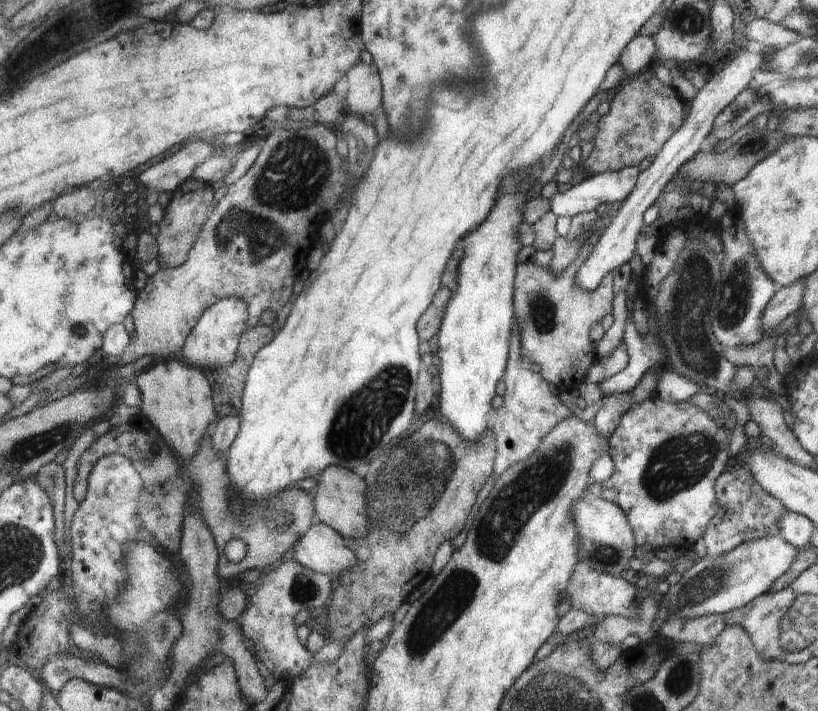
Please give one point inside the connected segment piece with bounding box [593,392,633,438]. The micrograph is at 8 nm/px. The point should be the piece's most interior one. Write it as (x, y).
(613, 406)

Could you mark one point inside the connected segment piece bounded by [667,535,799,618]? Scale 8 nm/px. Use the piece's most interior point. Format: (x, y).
(713, 585)

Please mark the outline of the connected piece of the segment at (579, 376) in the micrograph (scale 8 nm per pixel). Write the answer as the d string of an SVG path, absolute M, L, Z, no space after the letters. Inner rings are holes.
M595 232L580 251L577 259L570 266L567 266L562 273L554 273L549 266L538 266L534 260L531 260L528 264L518 264L516 311L518 328L521 332L521 353L523 358L528 360L527 365L533 362L540 364L542 366L540 373L544 380L548 384L555 384L560 392L578 388L584 382L586 372L589 372L589 368L593 366L594 358L596 358L596 348L592 350L592 342L588 338L590 326L612 312L612 300L614 300L612 272L601 280L600 286L594 292L584 292L577 284L578 270L580 270L580 266L585 262L586 258L590 256L590 252L596 246L595 242L599 239L599 236L600 232Z

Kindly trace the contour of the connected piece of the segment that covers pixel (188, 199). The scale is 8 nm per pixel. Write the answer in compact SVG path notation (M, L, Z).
M192 182L192 191L184 195L181 203L178 203L178 192L173 192L171 201L167 210L163 214L162 221L154 227L154 233L157 238L157 247L159 248L158 260L161 266L180 267L188 258L189 251L192 250L193 244L197 242L198 234L204 222L208 222L210 215L213 214L210 210L212 202L214 202L214 190L212 186L204 183Z

